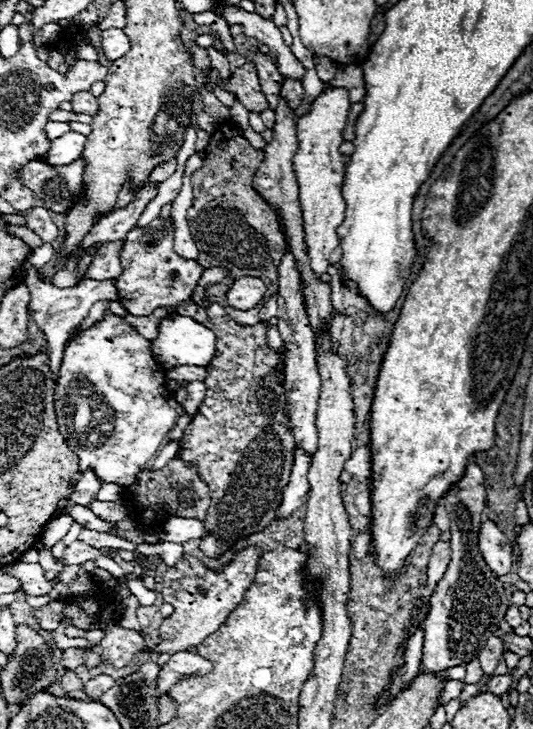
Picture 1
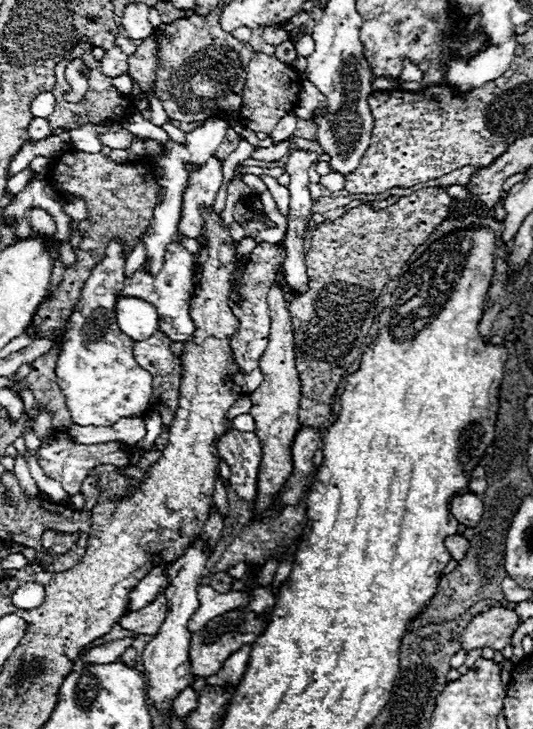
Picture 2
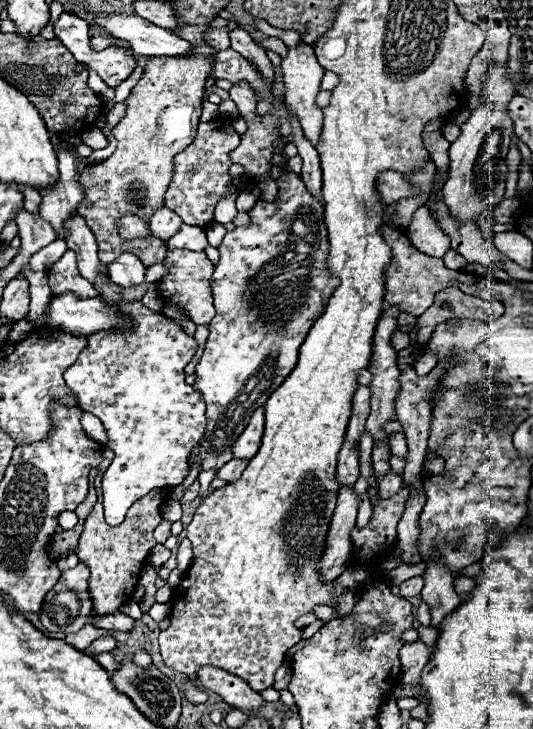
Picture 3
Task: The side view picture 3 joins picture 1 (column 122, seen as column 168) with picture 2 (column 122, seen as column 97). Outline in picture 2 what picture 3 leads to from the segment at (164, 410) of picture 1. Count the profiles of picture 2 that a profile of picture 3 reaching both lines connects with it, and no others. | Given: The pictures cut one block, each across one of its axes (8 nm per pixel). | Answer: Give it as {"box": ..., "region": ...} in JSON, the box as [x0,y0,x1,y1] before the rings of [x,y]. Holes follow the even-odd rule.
{"box":[54,240,152,426],"region":[[[112,240],[108,244],[106,258],[94,268],[90,278],[82,288],[82,300],[76,304],[64,334],[64,344],[58,354],[54,372],[58,378],[58,386],[66,398],[66,406],[70,408],[72,422],[80,426],[112,426],[120,416],[142,416],[150,398],[152,398],[152,374],[138,366],[132,356],[132,338],[120,332],[114,316],[114,302],[116,290],[124,286],[124,244],[120,240]]]}

